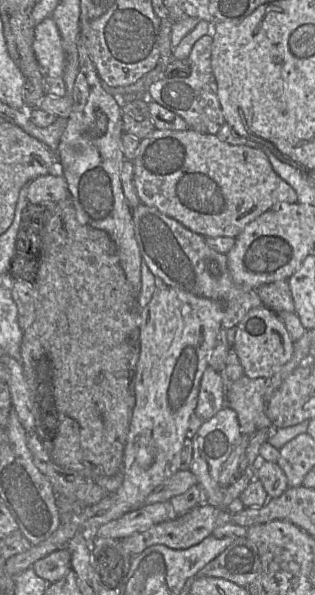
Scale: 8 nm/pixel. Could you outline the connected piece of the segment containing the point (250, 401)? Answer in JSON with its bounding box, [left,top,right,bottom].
[226,375,272,435]

